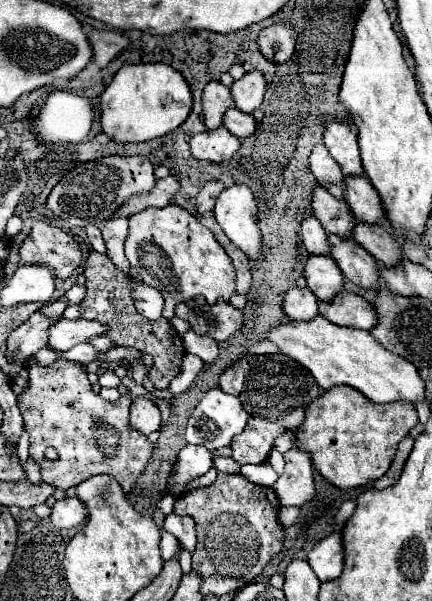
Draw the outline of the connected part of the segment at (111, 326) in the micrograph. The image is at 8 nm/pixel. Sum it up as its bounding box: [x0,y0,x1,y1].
[81,250,185,390]

